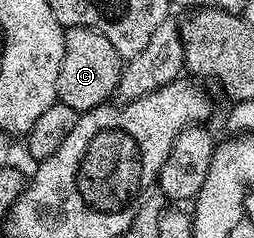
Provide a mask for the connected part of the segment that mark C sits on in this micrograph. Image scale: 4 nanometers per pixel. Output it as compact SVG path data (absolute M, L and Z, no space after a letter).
M67 27L64 31L64 50L62 51L62 68L58 71L56 99L74 107L79 115L89 113L99 105L111 102L120 76L124 70L124 61L114 51L114 43L90 27Z

